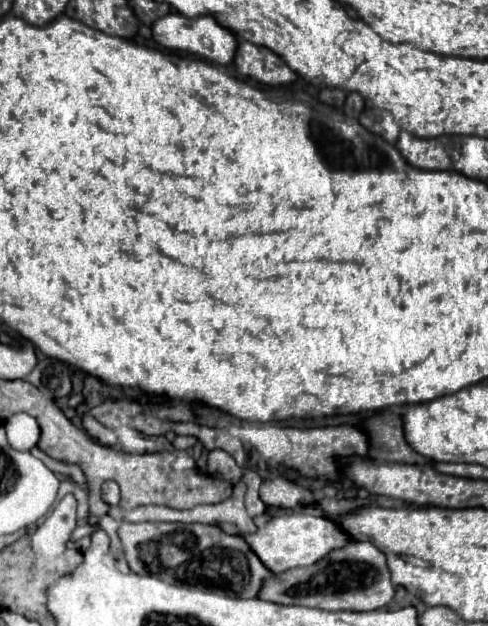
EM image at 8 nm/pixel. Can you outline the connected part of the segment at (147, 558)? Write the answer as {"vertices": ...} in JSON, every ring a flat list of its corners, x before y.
{"vertices":[[123,522,119,538,133,572,153,574,171,584,189,584,237,598,257,598,263,582,271,578,271,572,247,546,247,540,241,534,225,534,217,524,189,524,181,530,167,522]]}

